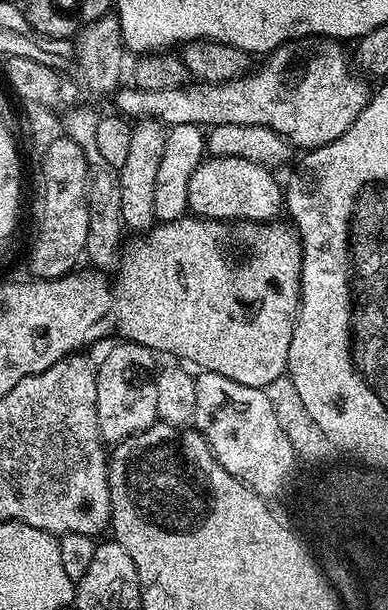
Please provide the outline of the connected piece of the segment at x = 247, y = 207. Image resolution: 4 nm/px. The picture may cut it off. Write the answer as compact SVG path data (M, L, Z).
M240 157L203 158L188 181L188 208L203 219L251 219L254 223L273 220L284 207L284 191L267 166Z

